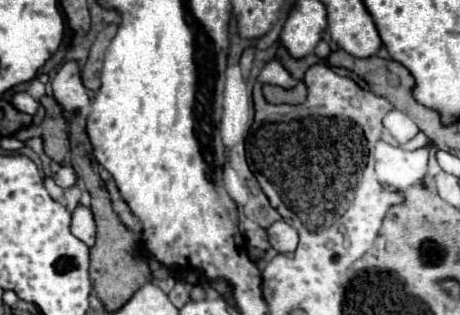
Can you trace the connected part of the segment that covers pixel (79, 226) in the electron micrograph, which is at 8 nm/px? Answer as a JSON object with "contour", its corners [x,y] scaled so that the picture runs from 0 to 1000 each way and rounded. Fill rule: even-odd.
{"contour":[[[170,654],[157,673],[157,743],[165,756],[174,756],[187,781],[196,781],[196,787],[204,781],[204,762],[209,762],[209,705],[200,692],[196,660]]]}

